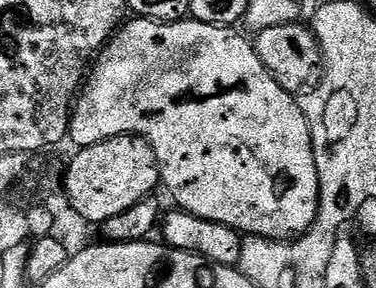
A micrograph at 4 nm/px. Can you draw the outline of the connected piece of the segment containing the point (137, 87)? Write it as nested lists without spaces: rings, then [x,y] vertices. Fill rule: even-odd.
[[[135,17],[133,21],[127,21],[97,55],[70,111],[69,141],[74,141],[75,147],[81,148],[100,144],[121,134],[137,134],[152,148],[158,161],[161,185],[164,190],[166,186],[167,192],[174,197],[173,205],[177,209],[187,210],[192,216],[200,216],[200,220],[224,224],[243,236],[253,236],[258,240],[293,240],[305,234],[313,226],[318,215],[318,169],[314,159],[310,125],[302,111],[302,102],[295,95],[280,88],[276,80],[272,80],[268,68],[264,68],[260,56],[254,50],[253,41],[249,37],[246,39],[244,35],[237,34],[237,29],[193,20],[156,22],[152,18]]]

